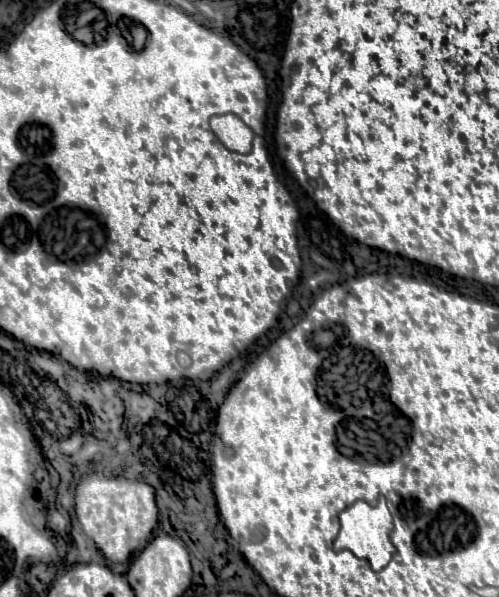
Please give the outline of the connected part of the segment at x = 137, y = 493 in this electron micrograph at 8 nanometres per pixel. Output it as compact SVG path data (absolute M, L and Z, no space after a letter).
M86 475L76 487L76 517L82 531L112 563L126 563L132 553L144 549L158 523L156 491L146 483Z

